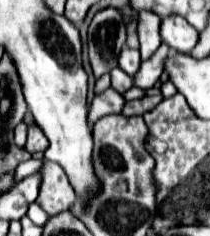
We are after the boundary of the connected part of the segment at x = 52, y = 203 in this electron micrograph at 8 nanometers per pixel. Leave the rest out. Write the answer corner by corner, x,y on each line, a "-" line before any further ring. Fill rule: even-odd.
47,161
43,165
43,183
41,193
37,197
37,203
49,213
59,215
61,211
67,211
77,199
77,193
73,191
65,171
53,161

